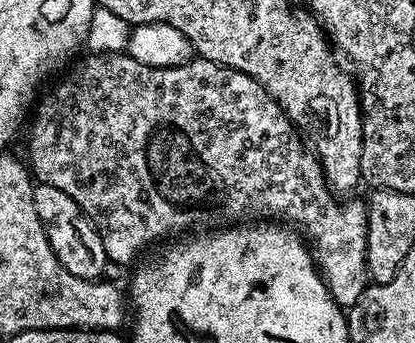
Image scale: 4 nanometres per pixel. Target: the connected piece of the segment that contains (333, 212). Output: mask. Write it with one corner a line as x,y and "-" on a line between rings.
125,51
89,55
86,61
80,61
78,60
60,78
62,81
46,97
44,94
36,102
35,112
32,114
31,124
28,126
28,129
30,129
27,165
31,170
32,176
40,184
59,187
59,191
67,191
67,195
71,195
71,199
75,199
75,203
79,203
79,207
84,211
86,217
89,218
90,223
97,229
99,239
103,243
103,251
112,264
114,261
117,265
130,264
129,266
132,266
138,260
136,257
148,245
153,245
156,241
163,240
164,237
170,236
169,238
172,238
174,235
184,234
186,231
189,231
184,231
184,229
189,229
192,225
221,227
226,223
236,222
238,219
252,218
249,217
252,213
269,212
273,216
270,218
284,219
286,222
296,226
298,230
307,234
308,240
315,250
317,268
320,269
321,275
325,279
325,286
331,291
335,303
346,311
352,309
355,302
364,295
367,286
370,284
369,210
366,202
364,200
349,201
353,199
342,200
345,201
342,205
337,202
340,200
335,196
333,190
330,189
328,183
325,182
325,173
321,170
321,162
318,161
316,152
312,148
307,147
307,145
305,149
300,135
297,134
296,127
293,126
296,124
291,120
289,114
281,108
281,104
254,77
238,69
228,69
226,65
220,65
214,61
206,61
204,59
192,59
183,65
169,68
148,66
145,63
139,63
137,59
131,57

